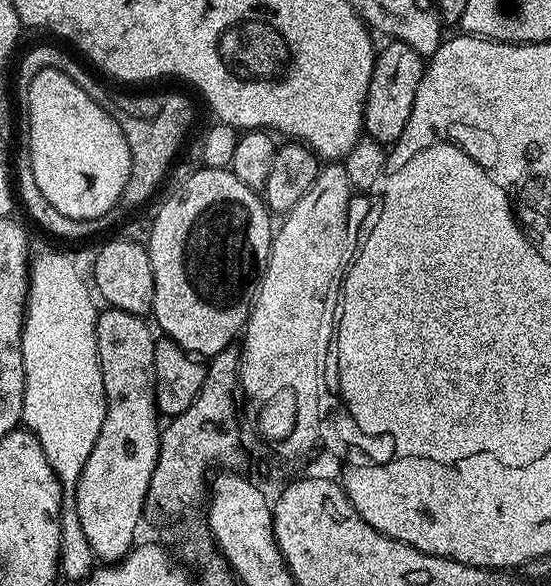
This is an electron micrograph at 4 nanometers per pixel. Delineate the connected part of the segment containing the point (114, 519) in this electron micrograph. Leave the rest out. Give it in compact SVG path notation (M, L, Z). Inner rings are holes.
M109 306L99 311L96 322L98 361L102 367L106 395L106 417L104 426L100 426L100 438L96 438L96 446L92 446L92 454L88 454L88 462L84 462L84 470L80 470L80 478L73 485L72 507L78 512L84 538L88 538L88 546L92 546L95 557L102 562L120 561L135 547L139 539L138 523L144 520L146 511L146 495L152 482L152 470L156 470L156 458L162 437L162 428L158 424L160 413L154 400L156 336L150 333L151 325L146 325L146 322L141 316Z

